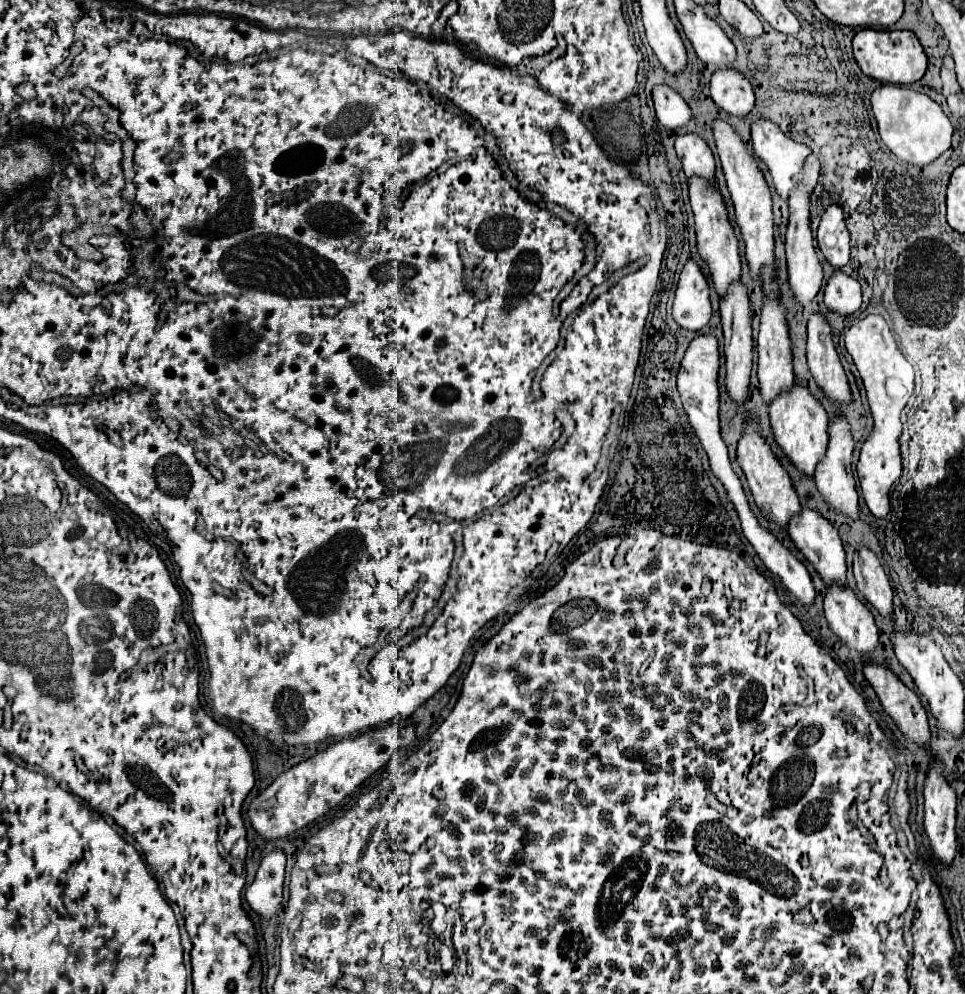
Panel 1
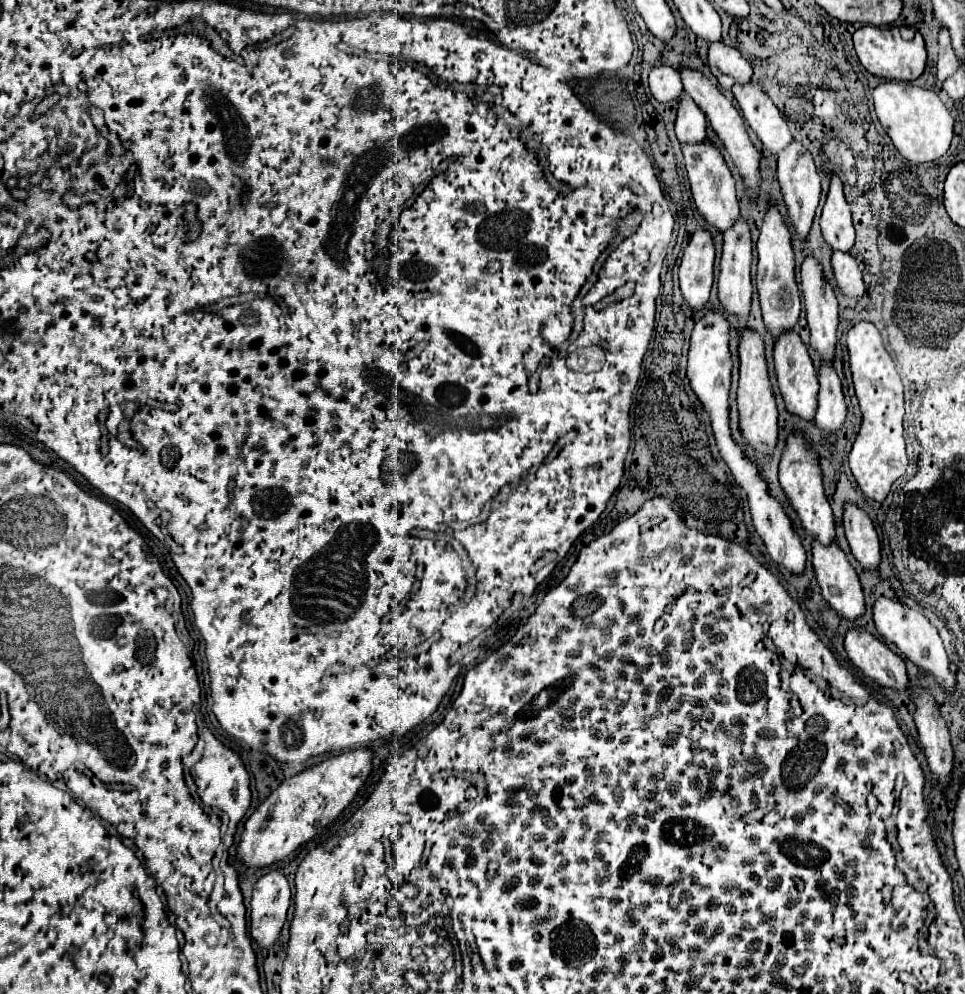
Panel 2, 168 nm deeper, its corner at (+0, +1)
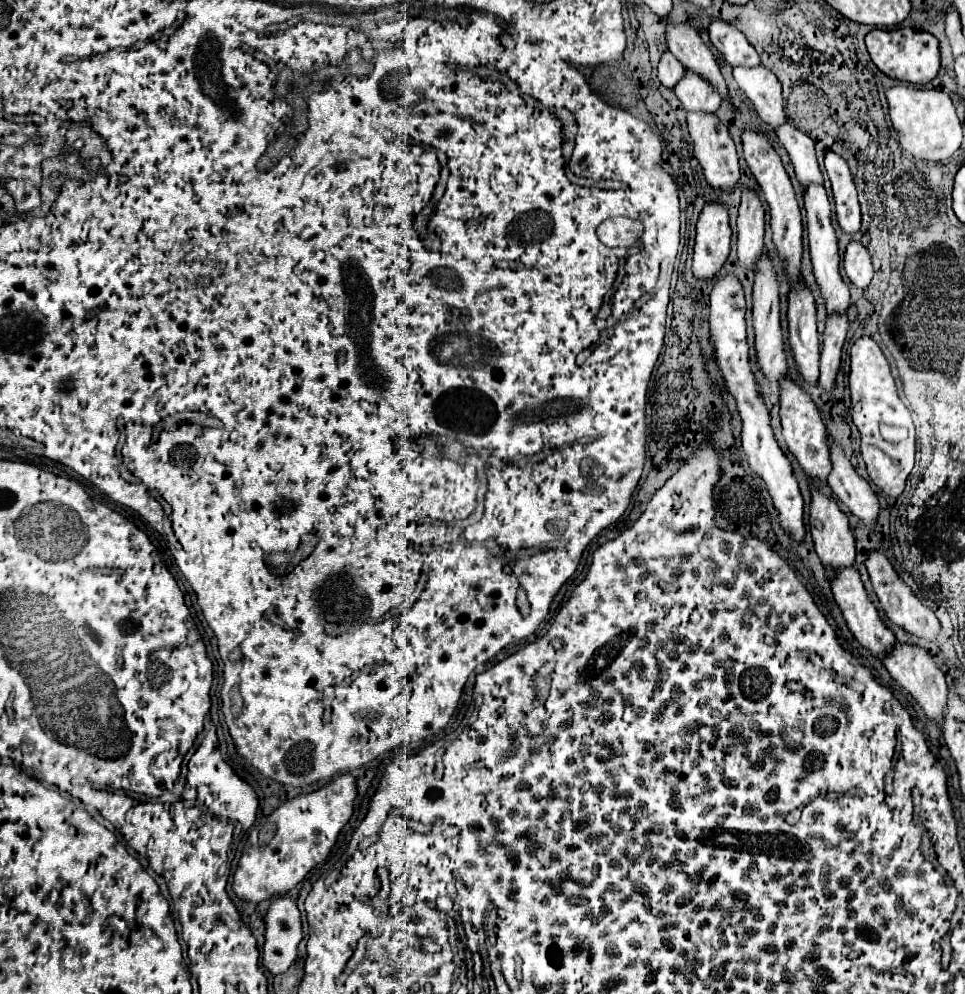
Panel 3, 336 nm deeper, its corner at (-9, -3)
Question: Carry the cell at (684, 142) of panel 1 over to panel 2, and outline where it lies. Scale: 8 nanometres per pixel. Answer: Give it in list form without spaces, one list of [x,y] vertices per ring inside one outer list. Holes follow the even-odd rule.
[[[683,93],[679,99],[679,113],[675,121],[675,135],[681,145],[687,143],[703,143],[707,139],[707,121],[703,111],[693,103],[693,99]]]

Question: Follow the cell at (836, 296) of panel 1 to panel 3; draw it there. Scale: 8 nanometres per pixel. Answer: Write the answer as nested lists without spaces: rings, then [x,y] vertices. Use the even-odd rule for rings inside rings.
[[[850,241],[844,253],[844,269],[848,279],[860,287],[866,289],[874,277],[874,269],[872,269],[872,259],[870,253],[866,251],[866,247],[860,241]]]

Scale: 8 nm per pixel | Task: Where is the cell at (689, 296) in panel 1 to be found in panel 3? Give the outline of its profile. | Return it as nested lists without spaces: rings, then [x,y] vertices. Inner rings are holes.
[[[708,201],[696,223],[696,245],[692,271],[698,279],[716,275],[730,253],[732,229],[728,223],[728,207]]]

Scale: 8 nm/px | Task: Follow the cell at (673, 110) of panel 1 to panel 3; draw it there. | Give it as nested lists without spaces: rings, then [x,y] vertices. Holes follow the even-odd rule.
[[[664,51],[658,63],[658,79],[662,81],[662,85],[666,85],[668,89],[674,89],[674,85],[682,77],[684,77],[684,67],[680,67],[680,61],[670,51]]]

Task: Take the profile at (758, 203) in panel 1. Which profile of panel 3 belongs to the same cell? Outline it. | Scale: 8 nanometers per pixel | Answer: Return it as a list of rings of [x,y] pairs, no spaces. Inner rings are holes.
[[[666,23],[666,45],[680,59],[680,63],[708,79],[722,97],[728,95],[726,83],[718,69],[712,49],[702,41],[700,33],[688,23]]]

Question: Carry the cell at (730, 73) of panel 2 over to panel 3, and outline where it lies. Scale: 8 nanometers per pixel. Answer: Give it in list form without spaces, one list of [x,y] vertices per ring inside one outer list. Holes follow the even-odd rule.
[[[712,17],[710,25],[708,25],[708,33],[710,33],[710,41],[712,45],[722,53],[722,57],[732,65],[746,65],[746,67],[754,67],[760,63],[760,57],[756,53],[756,49],[748,43],[746,35],[736,29],[732,23],[726,23],[720,17]]]

